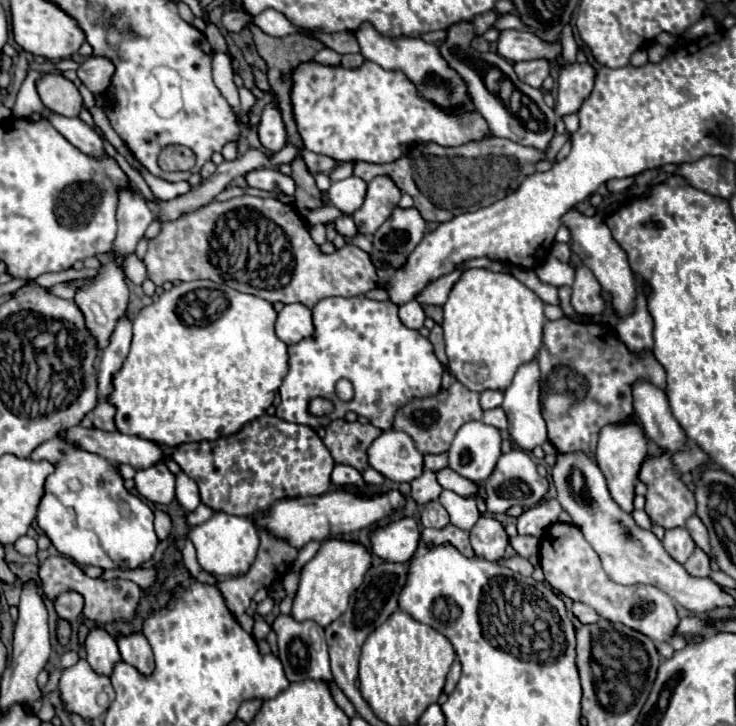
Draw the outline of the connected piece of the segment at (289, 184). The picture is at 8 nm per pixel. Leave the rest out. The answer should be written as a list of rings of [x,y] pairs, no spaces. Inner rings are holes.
[[[273,168],[253,170],[253,172],[245,174],[245,182],[251,188],[259,188],[259,190],[267,190],[267,192],[271,192],[277,186],[277,188],[281,188],[283,194],[295,194],[293,178],[281,174],[279,170],[273,170]]]

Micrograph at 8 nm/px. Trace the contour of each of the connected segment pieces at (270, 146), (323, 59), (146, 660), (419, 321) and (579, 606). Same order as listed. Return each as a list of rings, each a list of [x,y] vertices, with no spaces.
[[[269,104],[265,106],[259,122],[259,140],[269,152],[279,152],[287,142],[285,124],[281,120],[281,112]]]
[[[325,47],[312,60],[326,66],[337,66],[341,62],[341,54],[337,54],[335,50]]]
[[[133,634],[127,638],[119,638],[117,644],[119,644],[119,652],[121,652],[123,662],[137,668],[137,672],[141,672],[143,676],[153,674],[155,658],[153,658],[153,650],[149,648],[149,642],[145,640],[145,636]]]
[[[411,300],[407,304],[401,304],[399,306],[399,318],[401,322],[407,326],[407,328],[415,328],[419,330],[425,322],[425,314],[423,314],[423,308],[417,300]]]
[[[575,602],[573,608],[571,608],[571,612],[575,614],[575,618],[581,624],[597,624],[599,622],[599,614],[593,608],[589,608],[587,604],[583,604],[583,602]]]

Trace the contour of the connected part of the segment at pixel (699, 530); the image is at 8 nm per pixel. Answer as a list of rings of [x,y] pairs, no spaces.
[[[693,516],[693,518],[687,520],[687,530],[689,530],[691,538],[695,540],[695,544],[697,544],[711,560],[715,560],[715,556],[711,554],[711,544],[709,544],[709,534],[707,534],[705,524],[703,524],[697,516]]]

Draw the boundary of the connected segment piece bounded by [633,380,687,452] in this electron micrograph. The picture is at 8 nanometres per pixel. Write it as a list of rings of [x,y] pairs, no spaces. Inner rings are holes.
[[[637,380],[633,384],[633,408],[645,428],[645,434],[657,446],[669,452],[679,452],[687,448],[685,432],[671,414],[665,390],[647,380]]]

